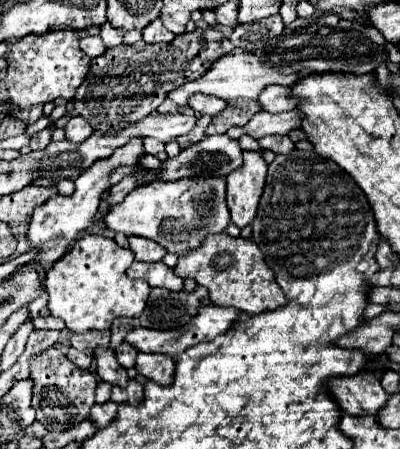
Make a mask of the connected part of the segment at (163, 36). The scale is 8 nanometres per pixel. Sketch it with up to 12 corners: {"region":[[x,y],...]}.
{"region":[[156,19],[142,31],[146,43],[172,43],[176,35]]}

